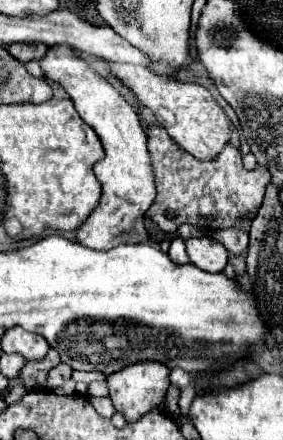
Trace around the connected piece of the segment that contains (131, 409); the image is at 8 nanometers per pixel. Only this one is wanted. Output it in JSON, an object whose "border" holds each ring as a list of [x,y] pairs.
{"border":[[[139,362],[121,372],[111,374],[107,378],[107,384],[109,384],[109,398],[115,406],[115,410],[121,412],[125,416],[125,420],[131,424],[131,422],[137,422],[139,418],[143,418],[147,412],[151,412],[165,400],[165,394],[167,394],[167,388],[171,382],[169,382],[167,366],[163,366],[159,362]]]}

